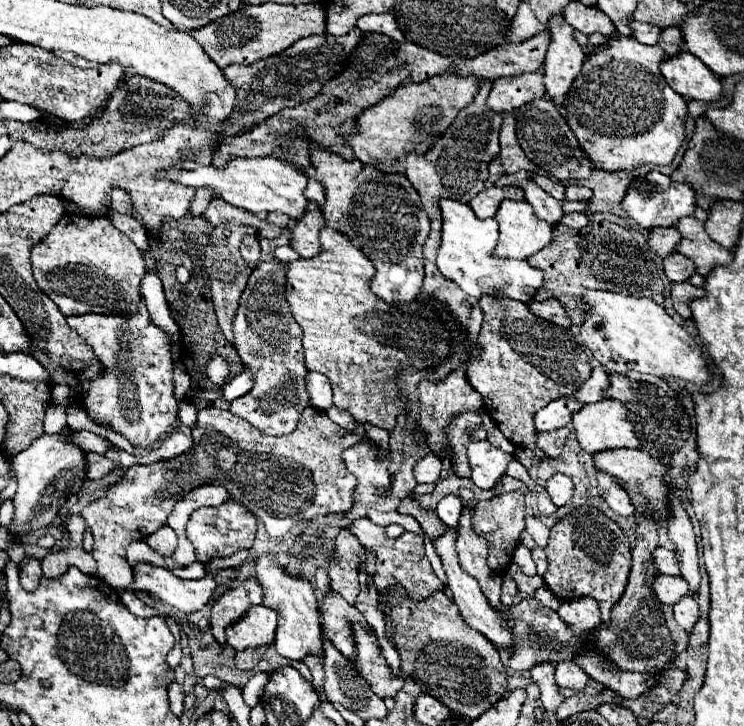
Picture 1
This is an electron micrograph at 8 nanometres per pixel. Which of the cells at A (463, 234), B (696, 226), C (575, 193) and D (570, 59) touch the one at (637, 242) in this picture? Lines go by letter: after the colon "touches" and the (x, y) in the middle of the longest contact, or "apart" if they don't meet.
A: touches (542, 276)
B: apart
C: apart
D: apart

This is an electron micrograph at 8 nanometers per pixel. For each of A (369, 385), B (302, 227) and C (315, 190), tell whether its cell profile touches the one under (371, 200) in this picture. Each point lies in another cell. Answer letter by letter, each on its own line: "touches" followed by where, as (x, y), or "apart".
A: touches (373, 266)
B: touches (323, 215)
C: touches (321, 184)

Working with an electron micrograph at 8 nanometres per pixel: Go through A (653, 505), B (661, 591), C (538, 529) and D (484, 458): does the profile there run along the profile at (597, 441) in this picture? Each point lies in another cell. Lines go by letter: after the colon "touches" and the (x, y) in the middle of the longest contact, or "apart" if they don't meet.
A: touches (616, 448)
B: apart
C: apart
D: apart

